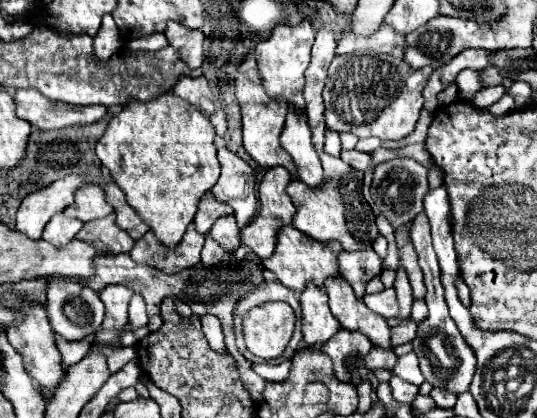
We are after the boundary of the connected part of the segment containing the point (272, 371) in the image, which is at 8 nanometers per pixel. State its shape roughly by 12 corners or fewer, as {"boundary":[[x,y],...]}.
{"boundary":[[292,360],[279,365],[253,364],[253,369],[269,381],[284,381]]}

